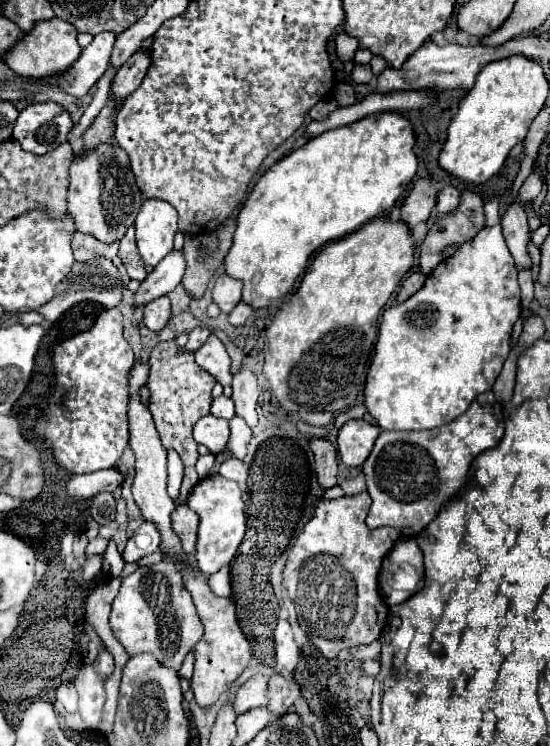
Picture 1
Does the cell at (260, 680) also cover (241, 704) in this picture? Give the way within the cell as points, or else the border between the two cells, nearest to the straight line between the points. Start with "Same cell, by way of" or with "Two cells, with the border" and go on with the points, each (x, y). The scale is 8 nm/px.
Same cell, by way of (250, 692)

